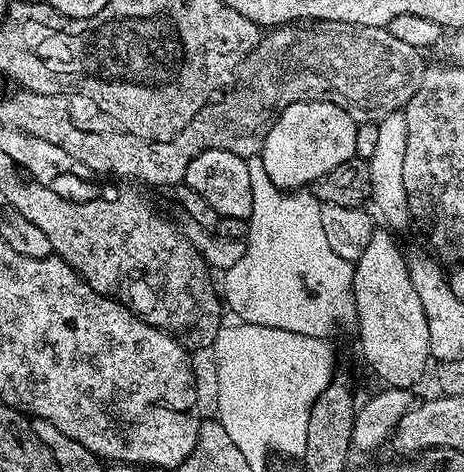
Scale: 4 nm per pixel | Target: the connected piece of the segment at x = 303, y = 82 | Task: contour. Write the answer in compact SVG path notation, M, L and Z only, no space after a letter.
M316 20L311 24L289 24L269 29L261 37L260 43L245 56L232 85L204 106L198 116L194 116L196 122L190 120L190 124L186 124L186 128L182 128L182 132L173 137L176 142L172 139L169 142L156 142L156 162L152 166L154 170L138 170L135 181L145 187L175 188L183 183L190 160L207 150L234 152L234 156L242 156L245 160L257 157L274 120L283 110L290 108L290 104L329 102L345 110L357 124L378 124L386 116L401 113L410 96L418 92L418 84L422 84L426 69L423 56L419 49L392 36L387 26Z

